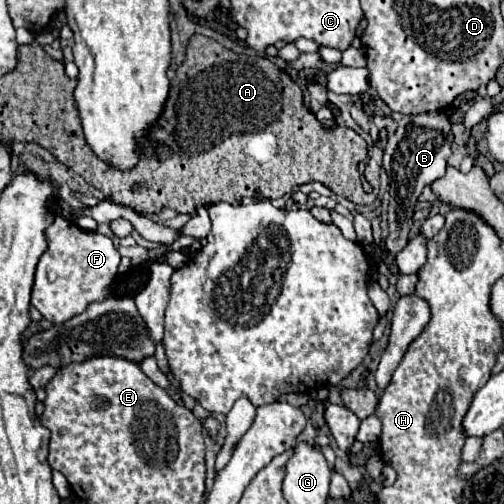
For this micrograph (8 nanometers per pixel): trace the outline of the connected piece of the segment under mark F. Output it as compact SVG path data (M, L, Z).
M55 216L53 224L45 230L45 238L47 250L39 258L31 290L31 304L43 314L45 320L51 324L65 322L67 318L83 312L91 302L109 298L109 288L121 260L109 236L85 232L77 224Z

